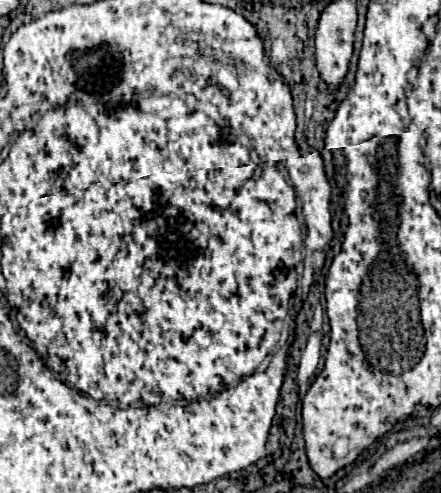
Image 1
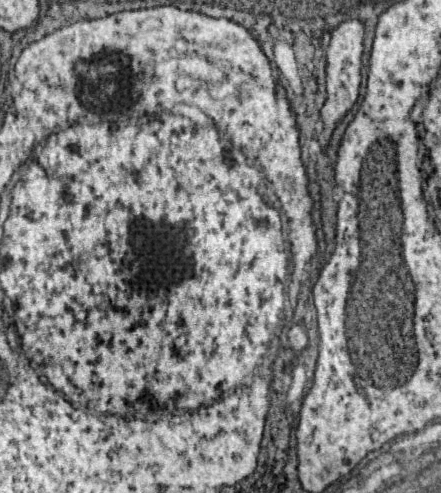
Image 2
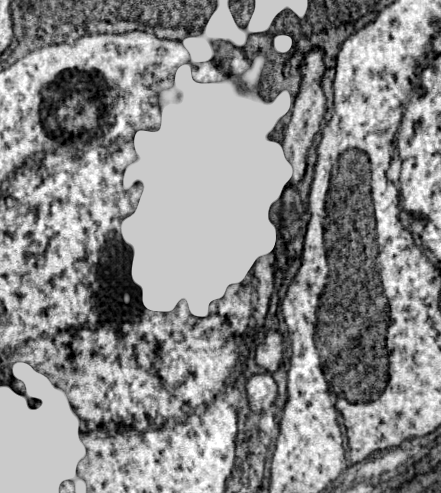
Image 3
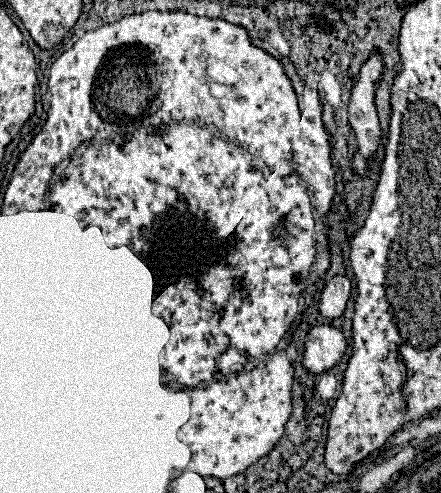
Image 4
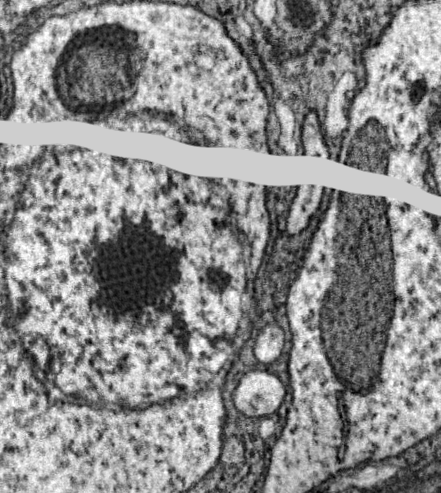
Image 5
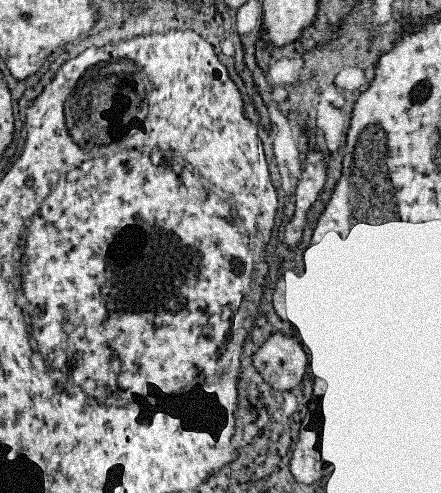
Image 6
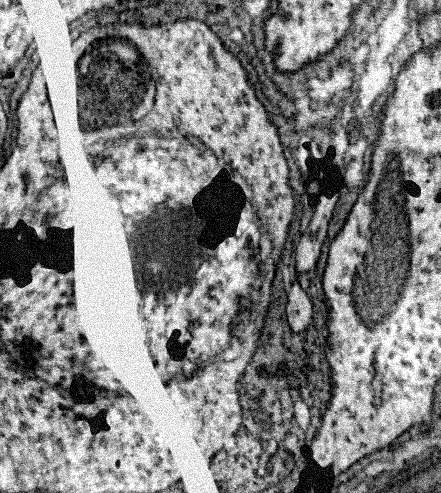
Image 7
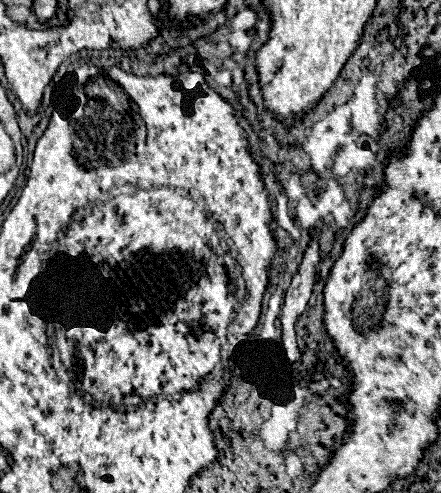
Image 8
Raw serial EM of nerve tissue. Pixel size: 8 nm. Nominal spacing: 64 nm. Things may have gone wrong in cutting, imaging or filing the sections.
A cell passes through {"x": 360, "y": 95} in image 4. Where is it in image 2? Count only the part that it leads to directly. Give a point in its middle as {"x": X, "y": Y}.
{"x": 344, "y": 57}

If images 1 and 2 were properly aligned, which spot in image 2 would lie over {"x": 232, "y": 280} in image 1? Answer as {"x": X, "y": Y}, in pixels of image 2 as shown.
{"x": 225, "y": 295}

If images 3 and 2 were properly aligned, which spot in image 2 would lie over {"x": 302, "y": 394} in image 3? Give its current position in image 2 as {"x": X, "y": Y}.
{"x": 327, "y": 375}

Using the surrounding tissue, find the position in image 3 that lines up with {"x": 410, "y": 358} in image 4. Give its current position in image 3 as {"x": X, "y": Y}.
{"x": 345, "y": 408}

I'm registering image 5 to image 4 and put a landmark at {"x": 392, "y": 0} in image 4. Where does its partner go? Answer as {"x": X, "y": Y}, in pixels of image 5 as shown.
{"x": 354, "y": 14}

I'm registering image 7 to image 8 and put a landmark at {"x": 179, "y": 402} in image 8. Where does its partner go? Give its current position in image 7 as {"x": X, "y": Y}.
{"x": 187, "y": 371}

